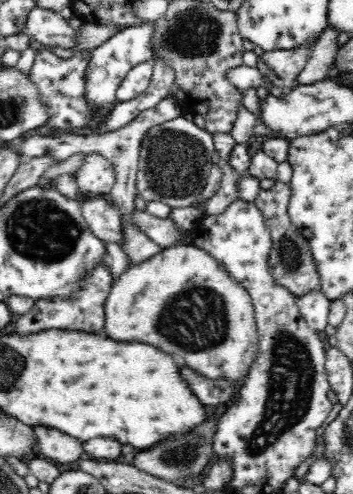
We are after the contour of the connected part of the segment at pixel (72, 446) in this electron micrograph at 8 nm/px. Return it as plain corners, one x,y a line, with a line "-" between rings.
37,425
37,429
33,430
38,439
40,457
45,457
64,470
77,469
75,463
84,457
82,443
59,431
49,431
49,429
39,429
39,427
40,425

